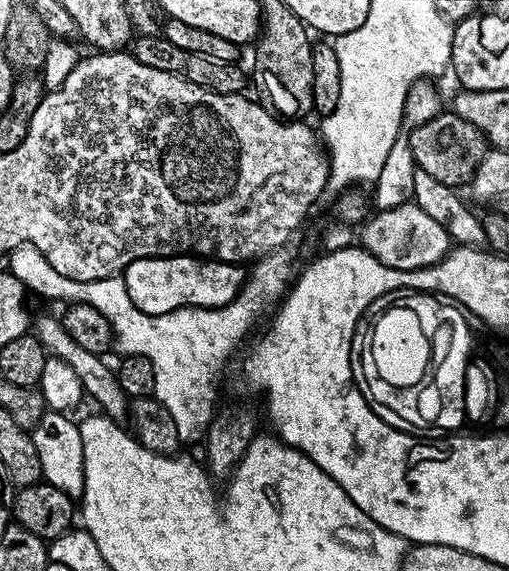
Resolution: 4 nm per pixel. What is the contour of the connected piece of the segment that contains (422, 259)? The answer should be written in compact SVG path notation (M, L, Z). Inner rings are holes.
M413 201L379 209L361 225L361 247L382 265L411 272L438 264L450 251L452 241L447 231Z

